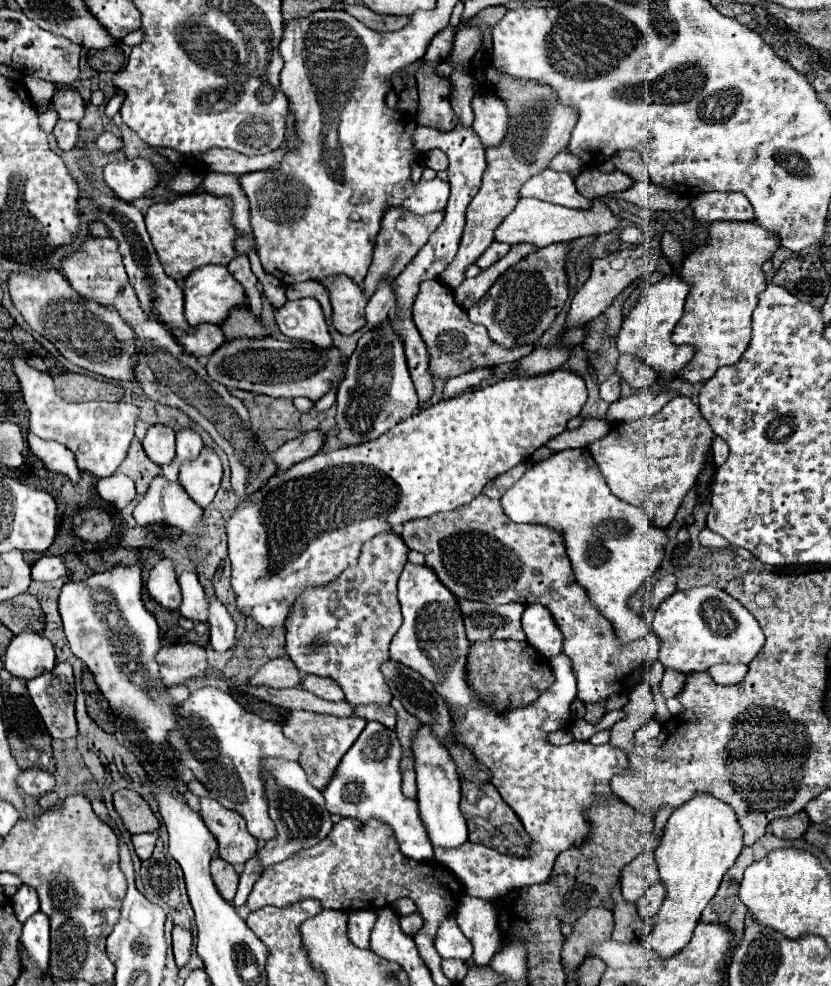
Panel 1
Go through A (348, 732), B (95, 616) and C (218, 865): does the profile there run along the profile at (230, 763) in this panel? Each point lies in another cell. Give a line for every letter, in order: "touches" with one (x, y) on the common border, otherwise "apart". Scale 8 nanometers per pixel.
A: touches (292, 741)
B: touches (174, 728)
C: apart

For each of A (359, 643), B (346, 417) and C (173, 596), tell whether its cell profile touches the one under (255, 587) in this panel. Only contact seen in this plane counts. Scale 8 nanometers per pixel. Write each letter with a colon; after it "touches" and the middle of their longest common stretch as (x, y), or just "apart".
A: touches (333, 579)
B: touches (382, 434)
C: apart

